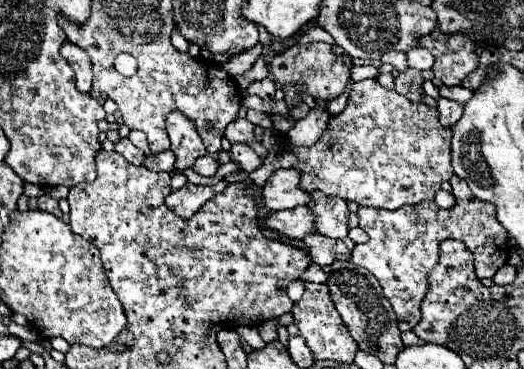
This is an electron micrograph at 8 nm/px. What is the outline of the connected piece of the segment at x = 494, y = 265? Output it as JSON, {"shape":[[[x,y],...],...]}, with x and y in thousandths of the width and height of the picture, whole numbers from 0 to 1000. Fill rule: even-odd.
{"shape":[[[863,477],[863,515],[870,531],[870,558],[859,569],[836,564],[832,547],[786,553],[748,575],[695,558],[683,569],[687,618],[706,640],[706,650],[676,672],[668,710],[702,726],[718,748],[733,786],[733,802],[744,813],[756,846],[760,889],[767,900],[786,894],[802,873],[802,818],[817,786],[813,748],[824,732],[824,710],[836,710],[836,667],[844,650],[870,645],[893,667],[905,696],[905,737],[916,759],[939,753],[943,737],[969,705],[969,634],[947,596],[943,558],[935,547],[905,537],[893,499],[874,477]],[[927,564],[931,607],[920,607],[927,602]]]}

